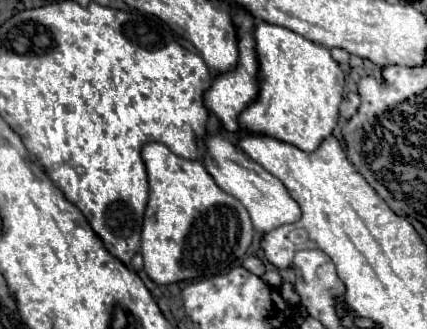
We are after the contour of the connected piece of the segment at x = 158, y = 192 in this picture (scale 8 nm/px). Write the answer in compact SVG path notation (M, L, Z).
M147 143L141 151L141 159L149 177L149 203L141 233L141 255L145 261L145 273L151 277L151 281L157 285L167 285L185 279L203 279L225 273L239 265L255 233L247 209L233 195L217 187L213 177L205 173L201 161L177 157L163 143Z

